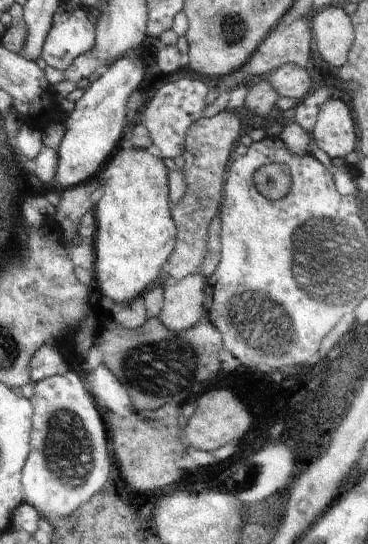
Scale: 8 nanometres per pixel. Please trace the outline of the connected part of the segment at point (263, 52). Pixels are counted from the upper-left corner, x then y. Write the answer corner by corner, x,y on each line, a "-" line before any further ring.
293,19
287,29
271,31
240,68
249,75
263,75
281,65
293,64
305,68
310,60
309,43
312,31
303,19

